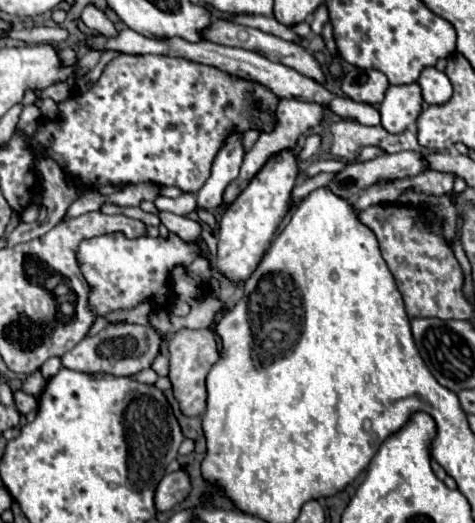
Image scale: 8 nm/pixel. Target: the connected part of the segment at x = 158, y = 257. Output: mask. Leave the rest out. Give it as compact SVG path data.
M104 234L92 240L86 240L80 244L78 248L78 258L82 262L82 272L90 284L90 304L94 306L98 316L106 316L112 310L126 310L126 308L134 308L144 300L154 300L156 304L164 306L168 302L168 276L172 272L174 266L184 264L188 266L196 256L200 254L198 246L194 244L186 244L184 240L180 240L176 234L170 234L168 240L164 238L126 238L122 234Z

